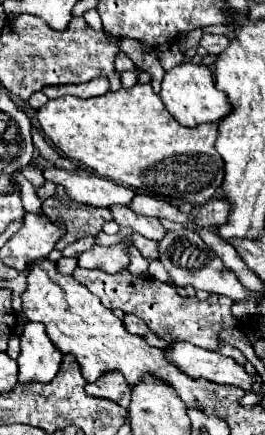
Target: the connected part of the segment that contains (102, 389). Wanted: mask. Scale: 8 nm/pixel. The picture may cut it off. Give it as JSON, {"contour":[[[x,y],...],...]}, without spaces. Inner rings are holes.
{"contour":[[[109,371],[109,375],[103,375],[101,379],[97,379],[97,383],[87,383],[85,391],[93,397],[103,397],[121,403],[125,409],[131,401],[131,389],[119,371]]]}

